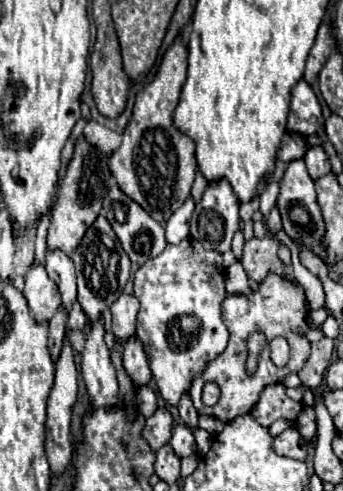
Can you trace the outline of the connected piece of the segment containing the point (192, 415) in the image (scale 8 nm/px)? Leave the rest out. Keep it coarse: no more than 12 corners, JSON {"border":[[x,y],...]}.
{"border":[[183,394],[177,410],[181,420],[191,428],[199,428],[199,414],[191,398]]}

